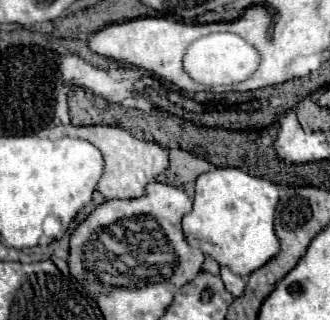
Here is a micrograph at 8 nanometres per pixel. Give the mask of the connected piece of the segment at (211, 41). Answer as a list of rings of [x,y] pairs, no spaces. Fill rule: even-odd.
[[[217,32],[195,40],[187,48],[183,56],[183,70],[191,76],[191,80],[203,86],[231,86],[247,80],[255,68],[259,68],[259,60],[261,56],[255,52],[253,44],[247,44],[247,40],[231,32]]]

